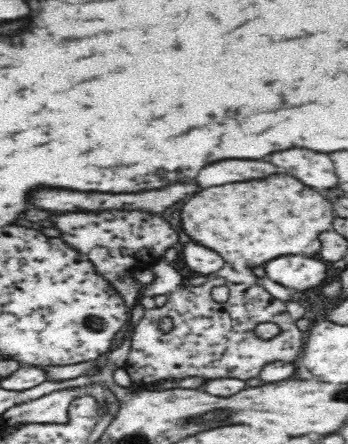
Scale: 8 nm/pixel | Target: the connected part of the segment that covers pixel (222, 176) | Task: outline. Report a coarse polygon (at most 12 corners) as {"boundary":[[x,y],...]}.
{"boundary":[[222,161],[206,167],[202,187],[268,179],[280,171],[262,161]]}

